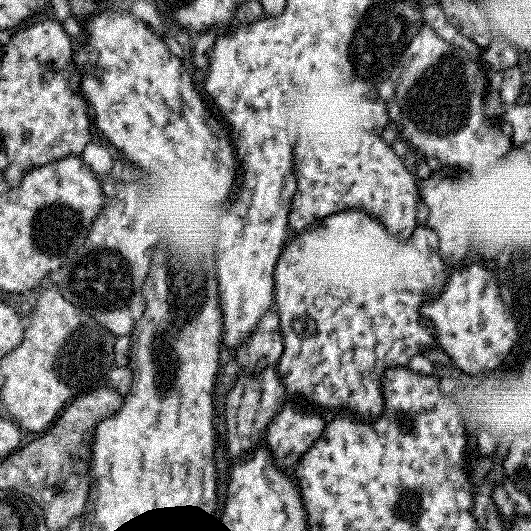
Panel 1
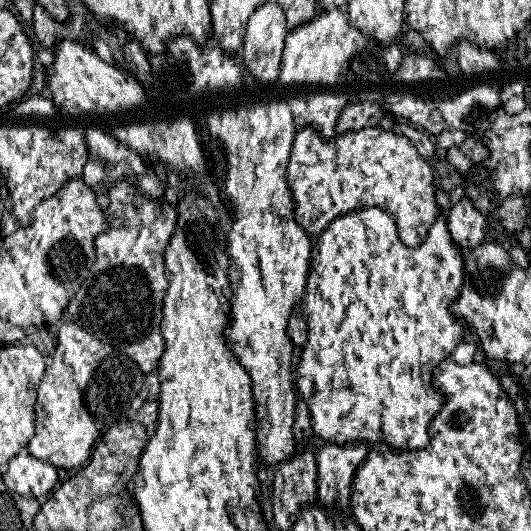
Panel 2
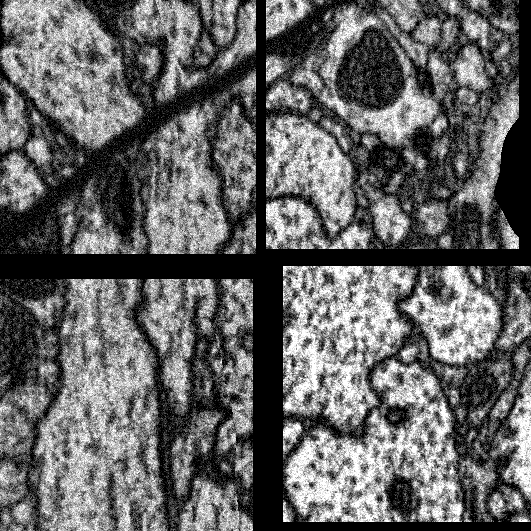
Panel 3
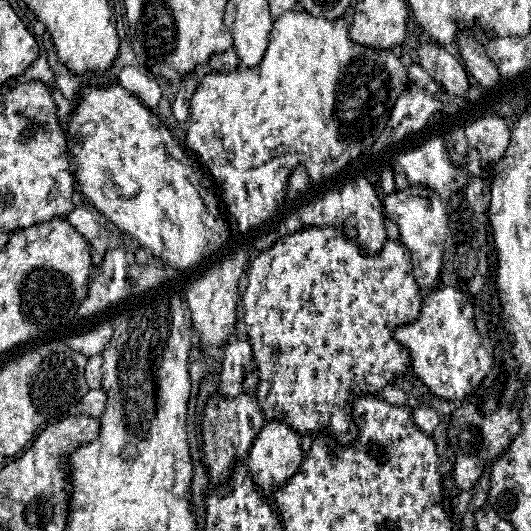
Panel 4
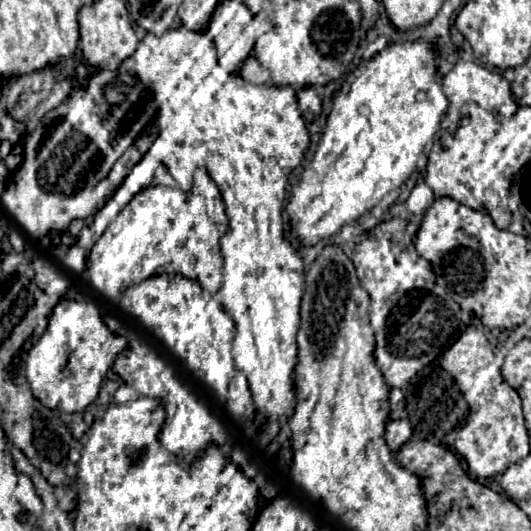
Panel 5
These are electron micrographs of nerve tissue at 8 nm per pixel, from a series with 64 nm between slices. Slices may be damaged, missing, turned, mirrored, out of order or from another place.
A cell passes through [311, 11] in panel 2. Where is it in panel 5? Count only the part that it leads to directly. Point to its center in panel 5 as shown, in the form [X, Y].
[196, 11]

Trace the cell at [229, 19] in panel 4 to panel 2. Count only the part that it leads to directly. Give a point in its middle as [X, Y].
[263, 40]

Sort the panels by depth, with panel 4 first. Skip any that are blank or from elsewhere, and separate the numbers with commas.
4, 1, 5, 3, 2

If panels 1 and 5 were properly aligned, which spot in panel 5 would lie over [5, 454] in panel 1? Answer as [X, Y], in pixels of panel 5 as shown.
[514, 499]

